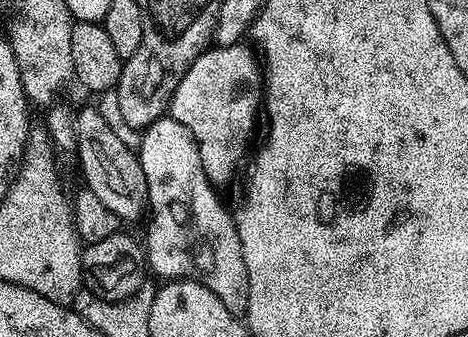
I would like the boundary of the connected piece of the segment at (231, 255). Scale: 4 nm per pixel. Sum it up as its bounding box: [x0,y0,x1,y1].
[136,117,248,315]

